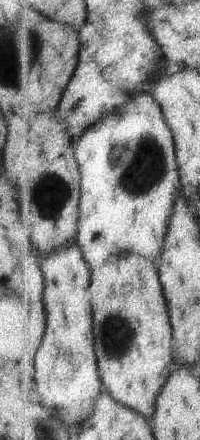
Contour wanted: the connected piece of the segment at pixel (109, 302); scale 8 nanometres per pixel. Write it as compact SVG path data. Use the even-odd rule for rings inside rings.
M127 256L95 270L91 278L95 346L103 388L123 406L151 420L167 378L175 370L173 328L157 268L149 260Z

